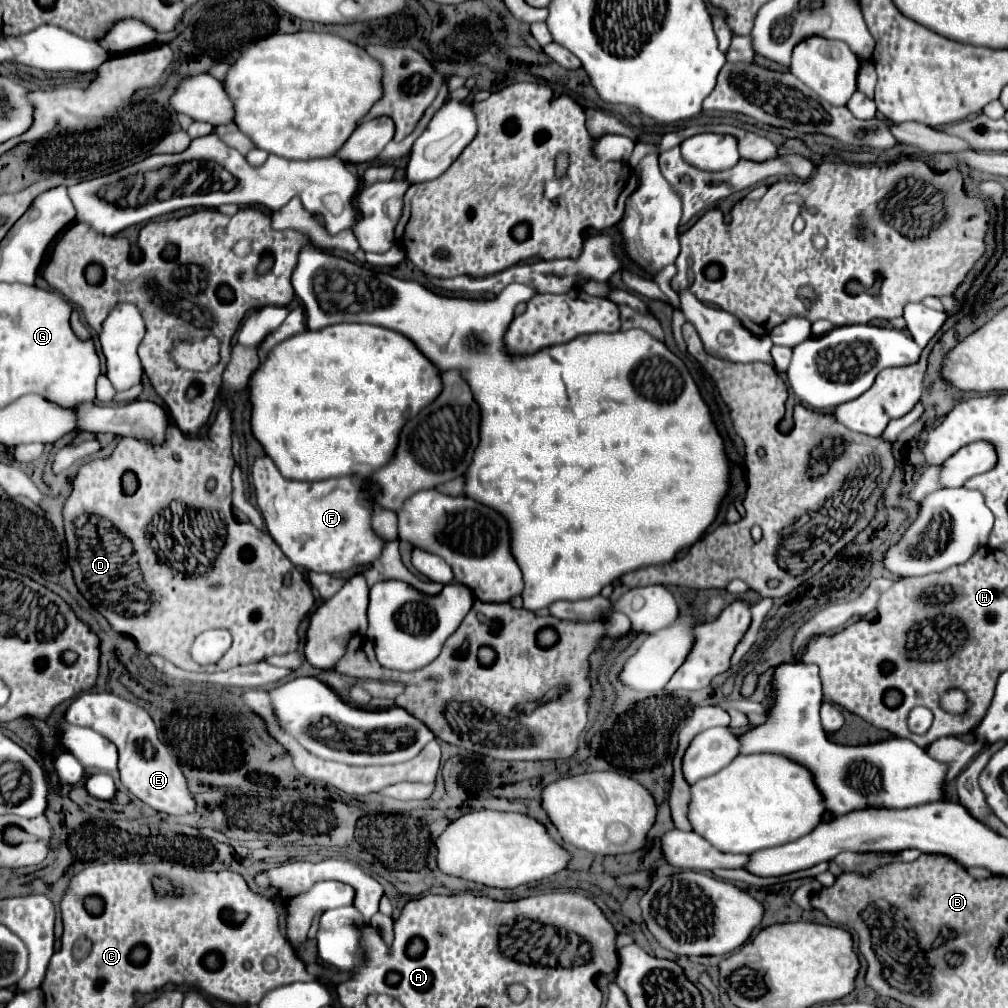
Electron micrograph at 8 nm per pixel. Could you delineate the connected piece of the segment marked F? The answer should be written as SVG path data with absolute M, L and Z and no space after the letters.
M260 456L254 462L252 480L266 528L292 564L304 566L310 572L338 574L354 566L368 566L380 556L386 540L372 528L372 504L360 480L352 476L320 482L288 480L270 456Z

